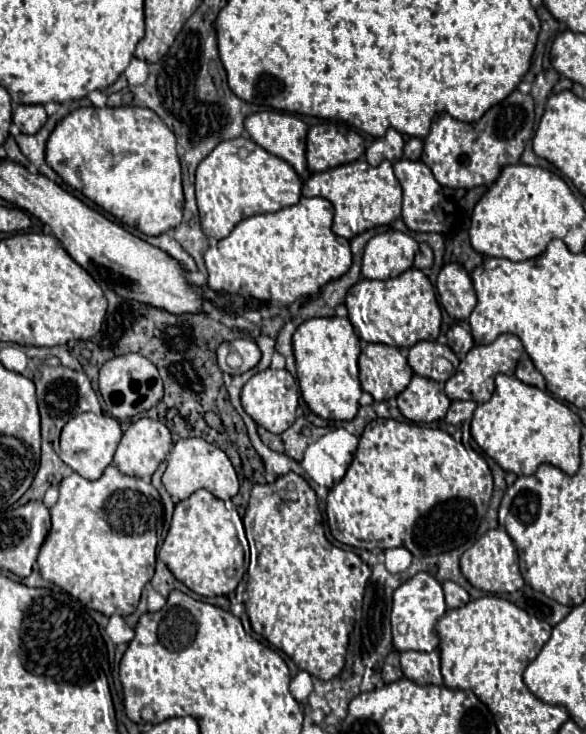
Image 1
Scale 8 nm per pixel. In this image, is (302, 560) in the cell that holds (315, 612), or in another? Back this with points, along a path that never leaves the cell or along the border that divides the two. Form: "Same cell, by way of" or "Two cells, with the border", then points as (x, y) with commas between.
Same cell, by way of (319, 606), (305, 587)

